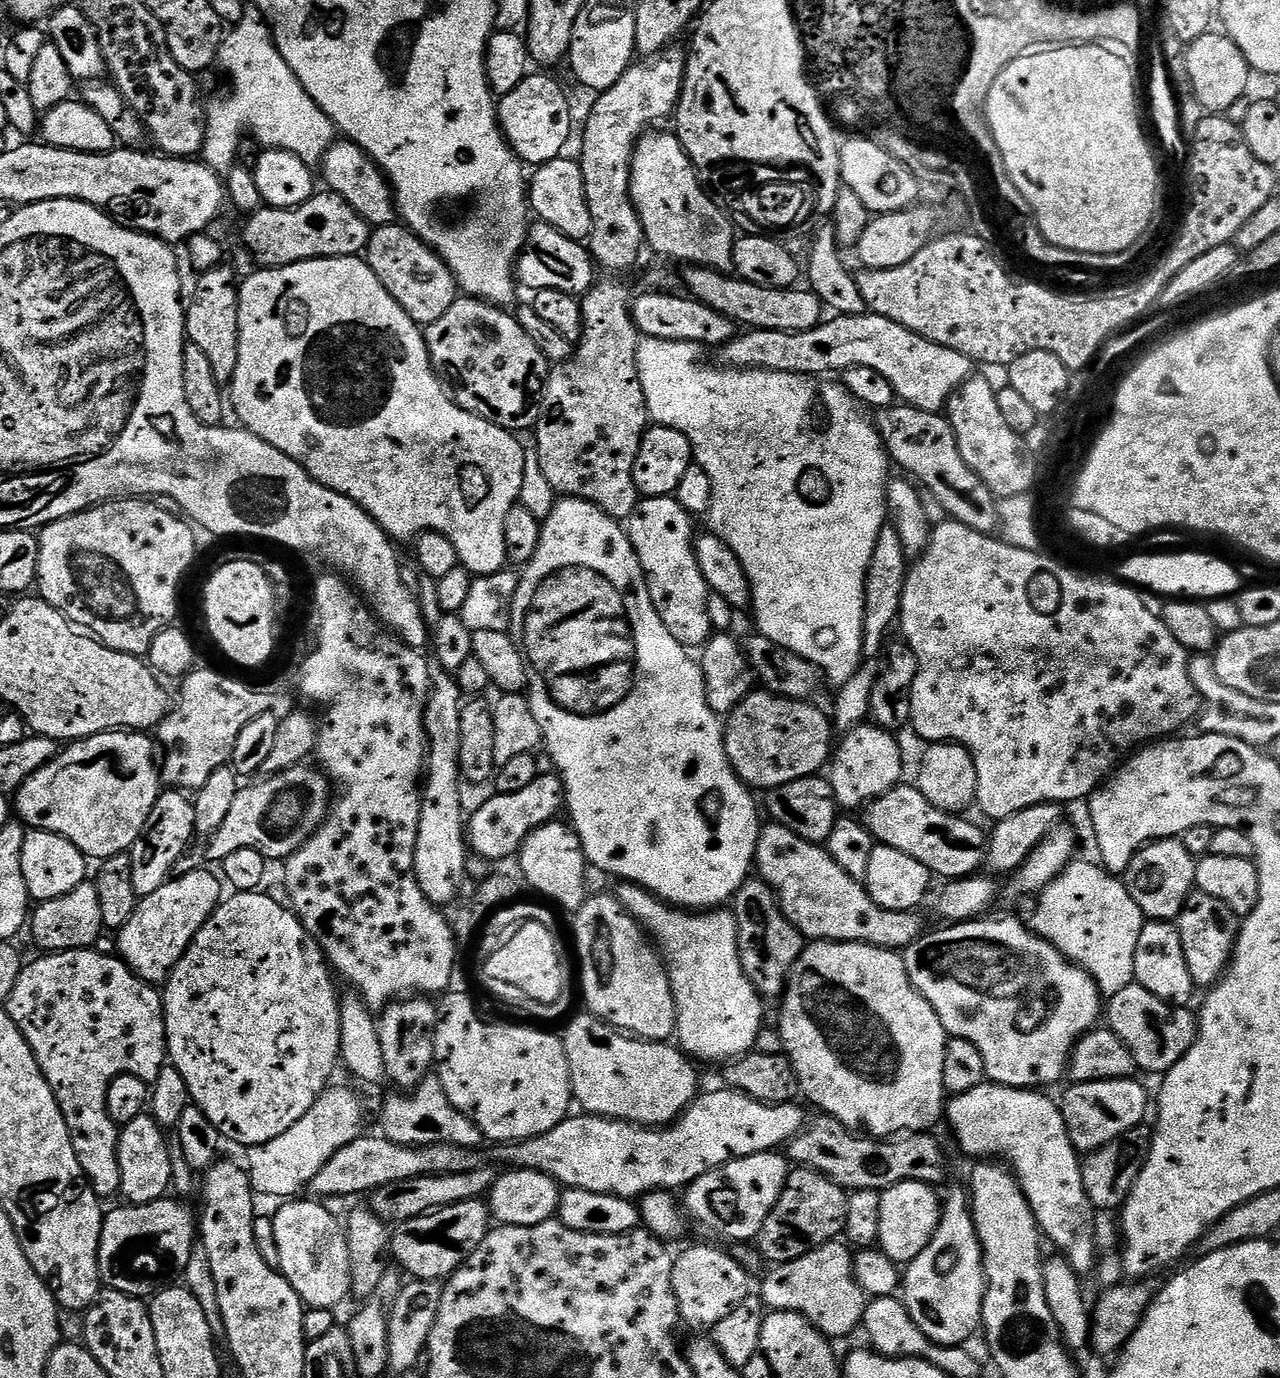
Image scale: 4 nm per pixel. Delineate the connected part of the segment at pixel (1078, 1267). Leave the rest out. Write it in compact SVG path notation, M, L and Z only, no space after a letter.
M985 1082L952 1096L946 1104L946 1124L952 1127L960 1148L972 1158L995 1158L1007 1162L1012 1174L1020 1183L1020 1189L1030 1202L1036 1224L1041 1233L1056 1247L1068 1265L1082 1278L1096 1268L1096 1216L1098 1209L1086 1198L1086 1186L1082 1186L1082 1156L1070 1142L1061 1105L1056 1104L1045 1093L1031 1088L1011 1088L1005 1084Z

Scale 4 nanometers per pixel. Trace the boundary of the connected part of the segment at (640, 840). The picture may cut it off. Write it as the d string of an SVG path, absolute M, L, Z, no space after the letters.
M573 496L557 499L552 513L542 520L538 550L532 561L523 569L519 577L516 596L513 598L512 611L524 612L524 640L522 651L524 663L528 665L528 687L526 695L538 718L542 730L543 747L556 764L556 772L564 782L566 812L572 815L571 827L580 844L584 847L584 859L589 865L601 868L612 876L621 876L621 881L637 884L647 892L653 892L667 904L675 904L685 910L716 910L735 897L736 892L749 879L756 858L756 843L760 837L762 819L756 809L756 800L747 784L736 775L728 760L724 745L725 721L706 702L704 672L695 659L691 660L689 649L683 648L666 630L662 618L650 602L648 587L644 581L644 571L634 554L625 525L601 510L597 504L579 500Z

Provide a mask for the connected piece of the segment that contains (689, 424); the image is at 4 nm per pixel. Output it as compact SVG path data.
M658 338L641 339L638 350L636 351L636 365L638 366L638 374L640 375L640 385L644 391L646 398L646 406L648 407L648 415L656 424L666 426L670 430L678 430L678 434L686 434L686 438L692 443L695 463L702 466L702 470L706 470L706 474L710 474L710 482L712 483L712 507L706 513L706 520L712 523L711 531L720 540L725 540L730 546L730 550L734 550L734 554L740 560L742 570L746 574L748 584L752 588L752 602L750 612L756 615L755 631L761 636L770 638L770 642L774 642L778 646L782 646L786 650L790 650L794 654L798 654L803 660L808 660L816 665L821 673L824 672L833 680L836 686L849 680L860 669L861 663L864 660L864 583L866 582L866 570L870 566L870 558L874 554L874 546L878 542L878 534L886 526L887 515L887 493L888 481L891 477L892 463L888 459L888 454L884 448L883 437L880 435L879 429L871 420L871 417L863 410L859 401L853 399L849 394L848 389L841 383L826 384L823 388L818 389L817 381L809 380L807 376L799 376L798 374L786 374L785 372L771 372L770 370L762 370L761 368L729 368L727 366L719 366L715 368L712 364L704 364L705 353L702 351L701 345L691 344L690 342L670 342L669 340L659 340Z

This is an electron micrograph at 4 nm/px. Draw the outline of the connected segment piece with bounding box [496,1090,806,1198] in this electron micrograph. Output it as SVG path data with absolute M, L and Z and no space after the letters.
M735 1090L708 1092L697 1095L688 1105L679 1120L667 1126L645 1126L629 1124L626 1120L610 1120L607 1116L591 1114L569 1115L554 1130L538 1134L529 1140L504 1142L499 1145L496 1156L499 1163L512 1168L538 1170L555 1180L564 1188L594 1190L598 1194L614 1194L629 1198L643 1198L647 1192L683 1189L695 1182L702 1174L721 1168L737 1156L753 1156L759 1152L770 1152L787 1145L806 1123L806 1115L799 1103L763 1104Z

